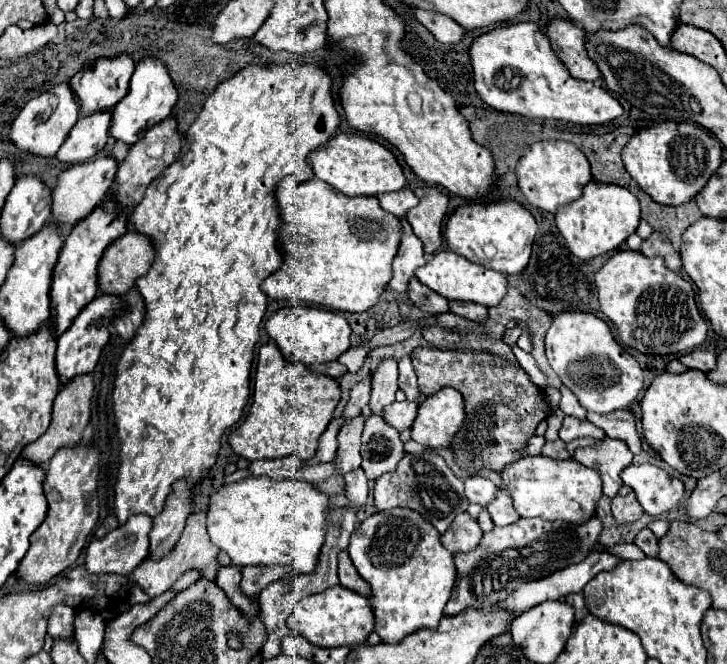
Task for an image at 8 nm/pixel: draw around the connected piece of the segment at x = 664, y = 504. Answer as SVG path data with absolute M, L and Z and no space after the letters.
M631 464L621 472L621 480L635 490L649 516L671 512L687 500L683 482L653 464Z

